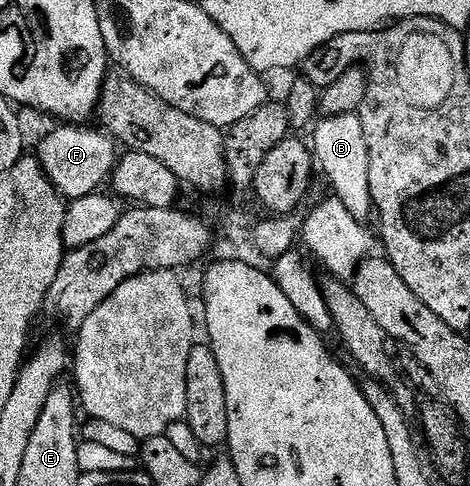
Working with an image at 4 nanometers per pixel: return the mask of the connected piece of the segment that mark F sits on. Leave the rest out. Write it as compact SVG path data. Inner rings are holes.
M61 124L58 127L58 130L50 129L41 145L36 147L35 157L43 172L66 200L98 193L101 185L110 181L113 168L117 165L119 150L114 139L100 129L85 130L89 128L81 124Z

